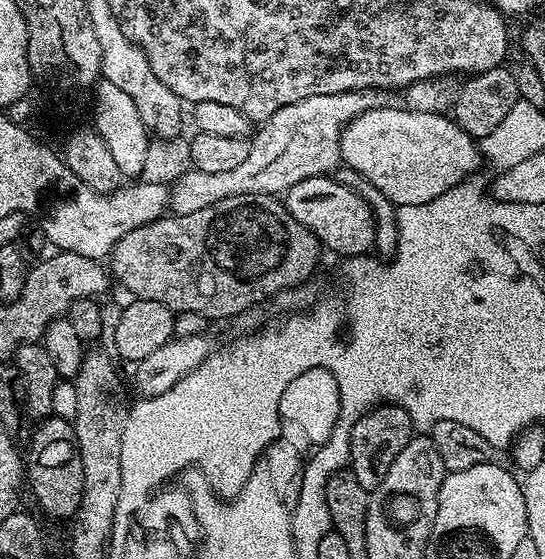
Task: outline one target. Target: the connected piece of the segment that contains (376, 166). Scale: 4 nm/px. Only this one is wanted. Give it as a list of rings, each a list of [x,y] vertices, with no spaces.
[[[404,107],[389,108],[368,109],[343,130],[341,160],[346,166],[361,172],[396,207],[431,203],[431,199],[439,199],[439,195],[451,191],[451,187],[472,178],[473,172],[483,165],[478,142],[471,135],[467,135],[452,116],[444,113],[424,113]]]

